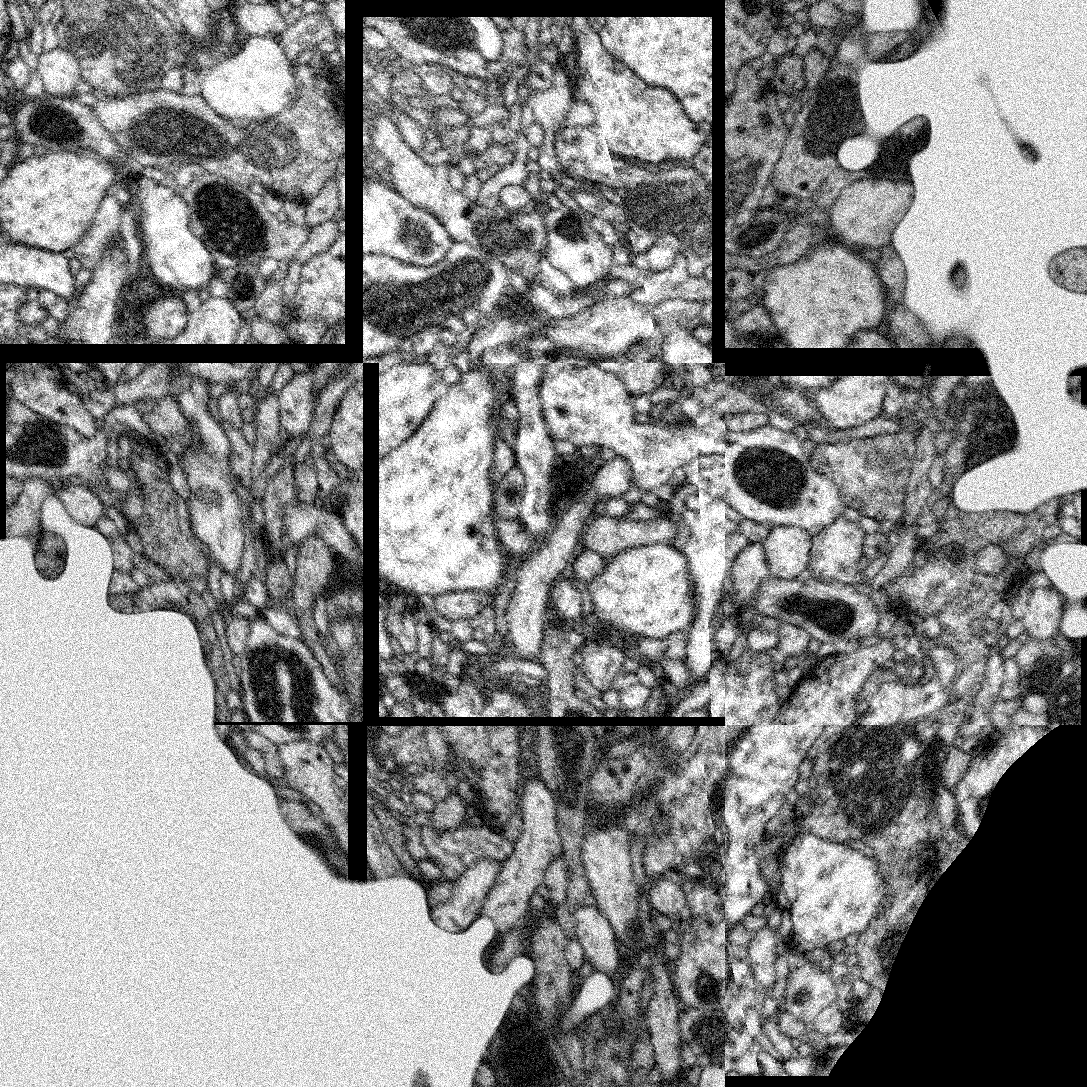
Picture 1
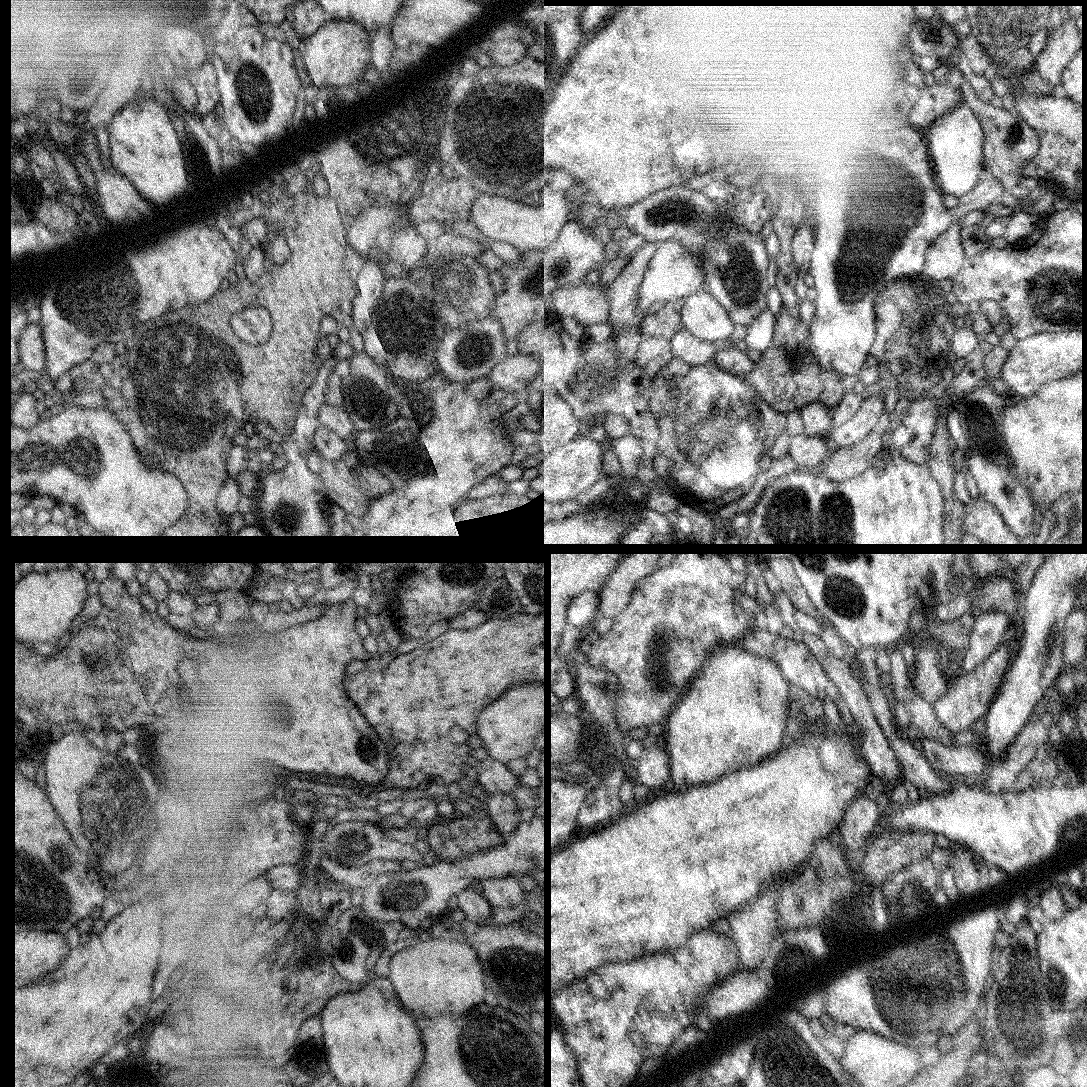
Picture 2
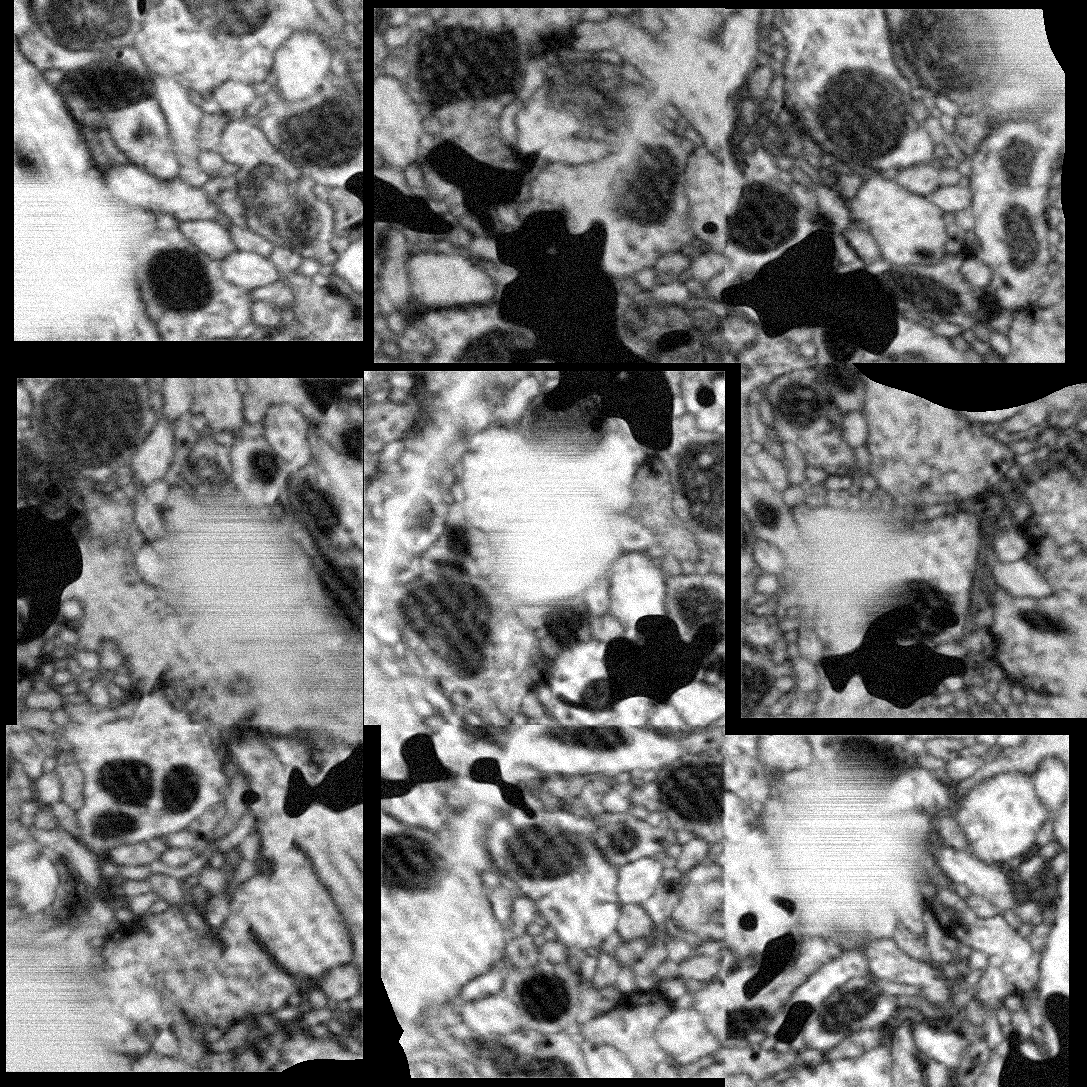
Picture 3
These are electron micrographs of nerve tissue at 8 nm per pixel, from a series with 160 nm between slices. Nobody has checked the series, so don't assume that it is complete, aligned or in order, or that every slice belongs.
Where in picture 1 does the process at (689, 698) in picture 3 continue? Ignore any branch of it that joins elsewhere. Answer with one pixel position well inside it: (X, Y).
(788, 547)

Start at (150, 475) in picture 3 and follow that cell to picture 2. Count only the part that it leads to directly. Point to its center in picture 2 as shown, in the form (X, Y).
(531, 228)

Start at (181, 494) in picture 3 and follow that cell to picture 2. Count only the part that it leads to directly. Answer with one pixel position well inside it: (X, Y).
(407, 248)

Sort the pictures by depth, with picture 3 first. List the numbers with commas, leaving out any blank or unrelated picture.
3, 2, 1

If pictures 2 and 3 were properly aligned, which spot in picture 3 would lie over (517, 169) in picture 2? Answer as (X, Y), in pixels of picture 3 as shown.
(125, 419)

